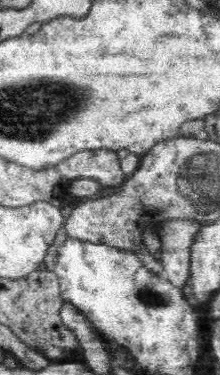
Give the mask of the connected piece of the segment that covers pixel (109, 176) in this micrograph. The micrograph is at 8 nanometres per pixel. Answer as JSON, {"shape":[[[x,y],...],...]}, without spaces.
{"shape":[[[85,150],[60,161],[57,166],[63,179],[94,179],[101,189],[119,187],[127,175],[121,170],[119,157],[111,150]]]}

